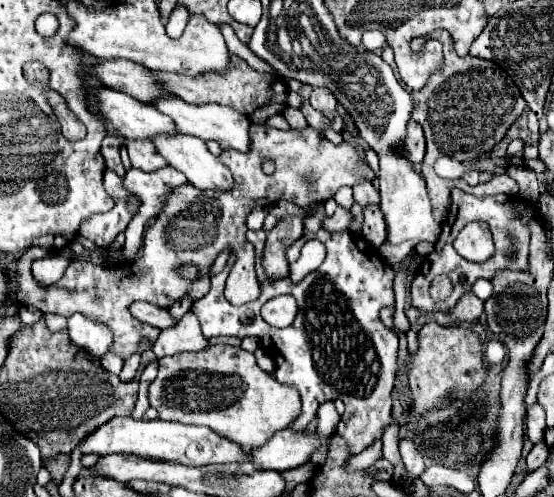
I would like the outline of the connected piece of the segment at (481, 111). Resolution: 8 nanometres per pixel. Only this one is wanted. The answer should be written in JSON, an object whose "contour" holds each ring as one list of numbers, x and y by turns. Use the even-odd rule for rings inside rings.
{"contour":[[444,33,444,67,434,73,426,87,420,91,410,91,416,107,412,111,412,119,418,121,426,135,426,155,422,161,422,177,428,187,428,195,432,201,434,219,438,223,450,211,450,189,460,187,466,191,466,183,460,179,440,179,432,165,440,155,454,157,458,161,468,161,472,157,480,157,488,153,496,143,500,143,512,123,526,109,526,101,514,81,492,61,478,57,458,57,452,39]]}

